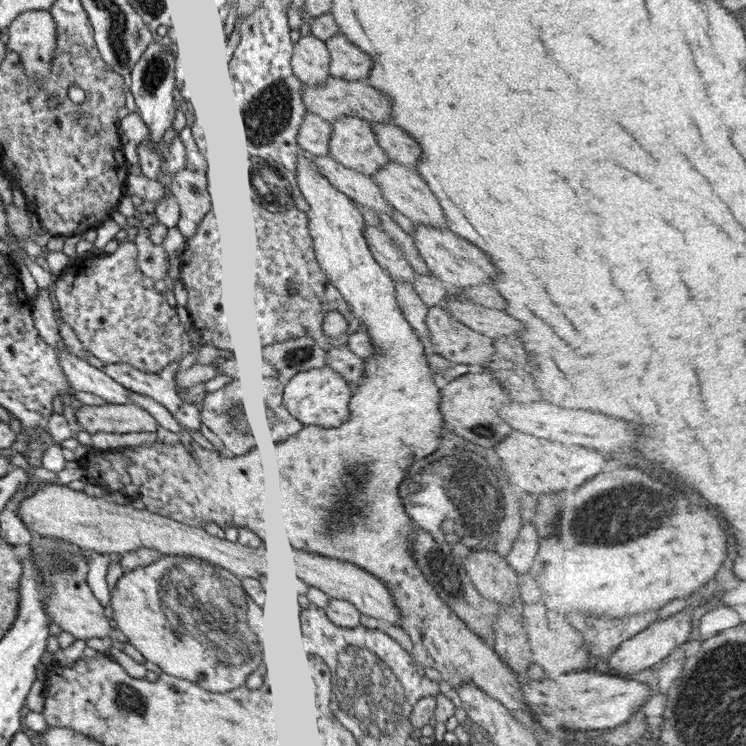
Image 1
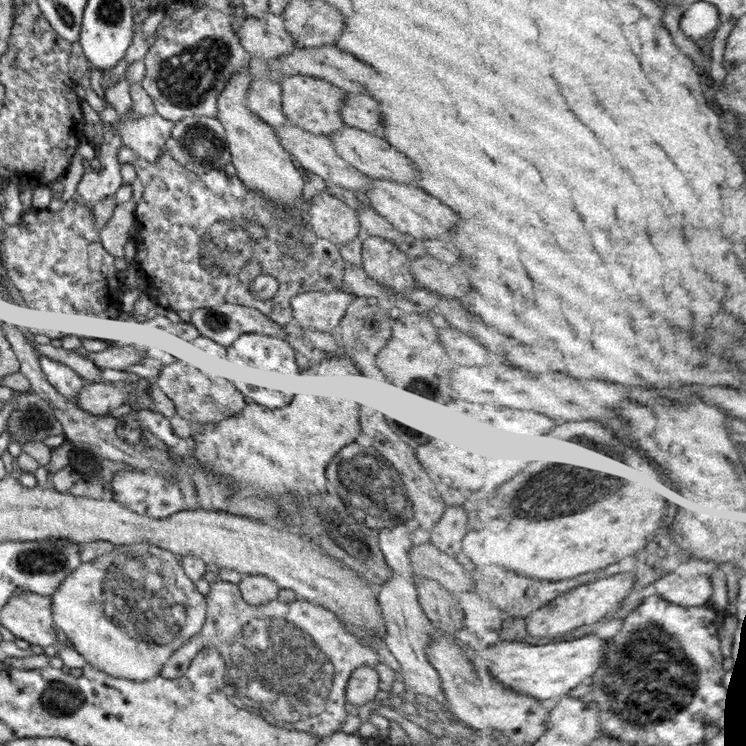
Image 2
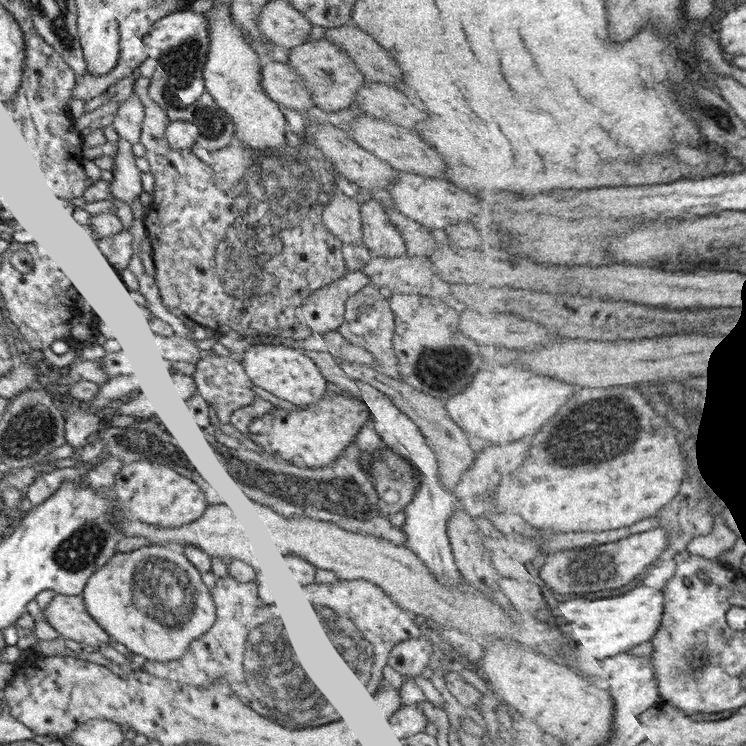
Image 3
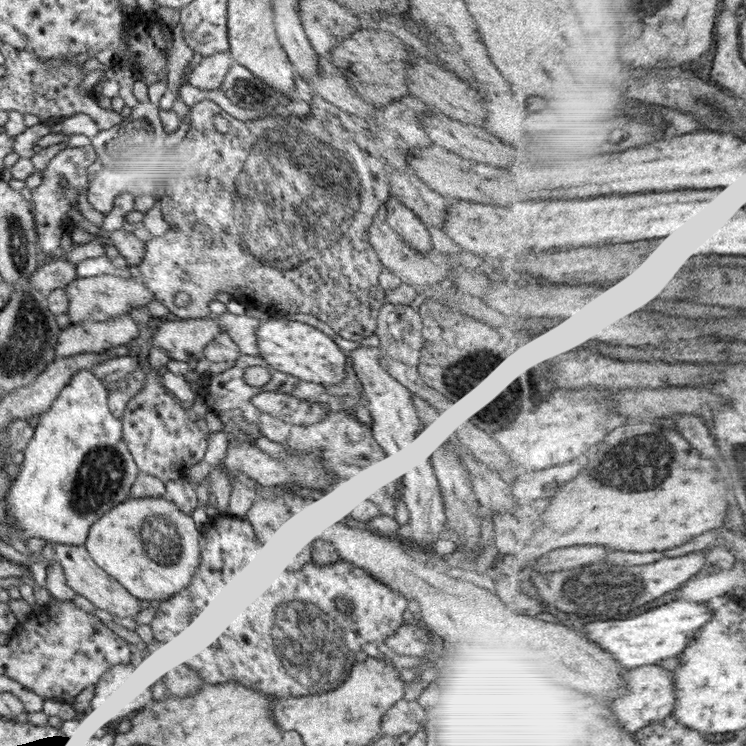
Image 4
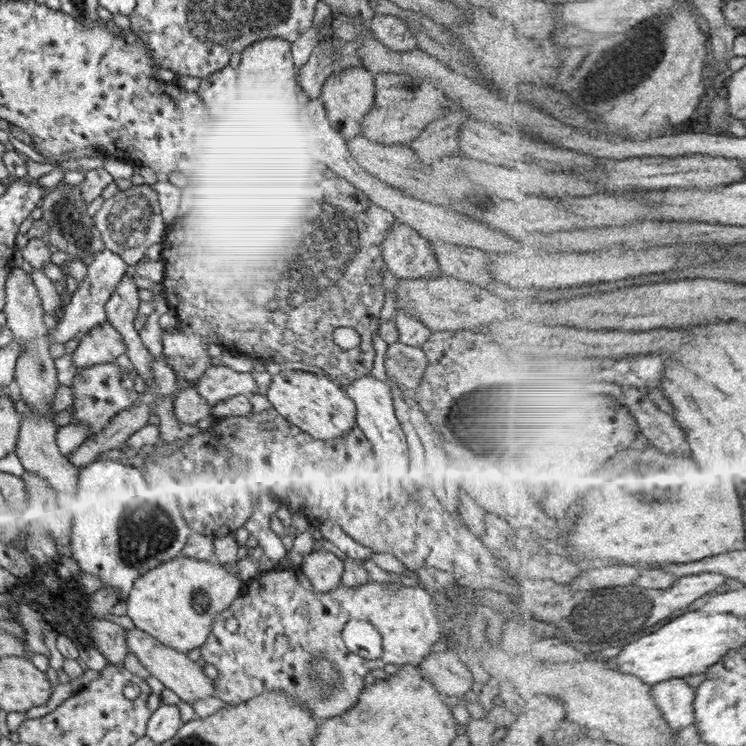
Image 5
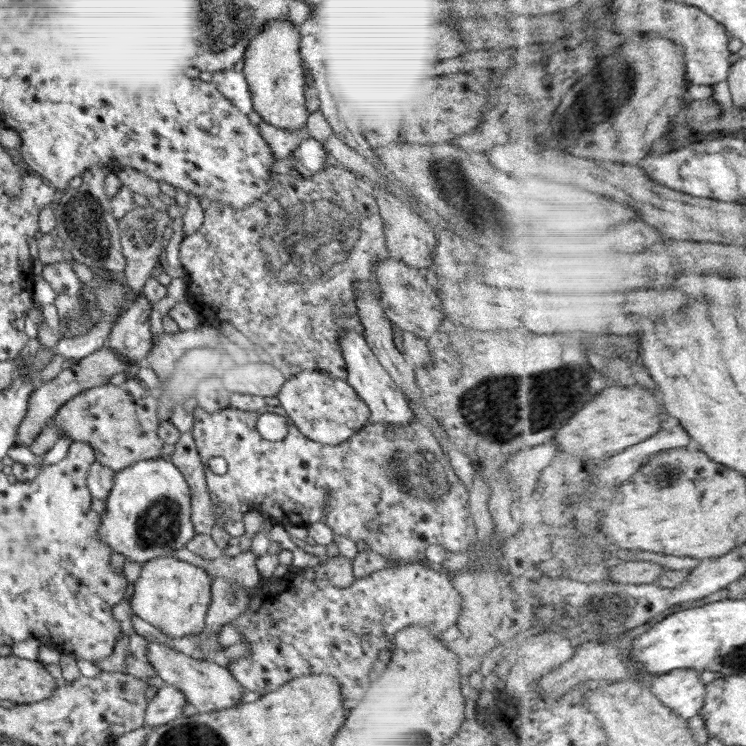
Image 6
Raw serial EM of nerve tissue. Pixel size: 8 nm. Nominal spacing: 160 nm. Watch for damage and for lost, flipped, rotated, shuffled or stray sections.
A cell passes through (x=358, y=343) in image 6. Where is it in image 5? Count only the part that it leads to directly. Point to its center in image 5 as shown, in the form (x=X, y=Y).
(x=375, y=415)

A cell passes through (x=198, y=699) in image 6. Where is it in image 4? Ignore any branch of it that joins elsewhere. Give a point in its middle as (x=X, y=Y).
(x=83, y=575)

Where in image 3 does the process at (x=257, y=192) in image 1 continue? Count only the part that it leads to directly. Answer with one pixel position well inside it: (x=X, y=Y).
(x=203, y=125)

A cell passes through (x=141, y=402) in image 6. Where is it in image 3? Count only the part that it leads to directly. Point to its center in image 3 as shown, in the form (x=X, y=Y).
(x=171, y=346)

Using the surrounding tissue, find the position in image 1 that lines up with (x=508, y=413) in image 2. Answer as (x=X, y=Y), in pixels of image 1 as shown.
(x=584, y=450)

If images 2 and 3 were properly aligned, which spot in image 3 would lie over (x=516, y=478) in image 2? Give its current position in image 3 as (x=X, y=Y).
(x=530, y=431)

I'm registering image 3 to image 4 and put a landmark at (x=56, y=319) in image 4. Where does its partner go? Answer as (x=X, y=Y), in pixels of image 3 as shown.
(x=58, y=406)

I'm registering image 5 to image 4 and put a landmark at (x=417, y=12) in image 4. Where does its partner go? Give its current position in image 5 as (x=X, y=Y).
(x=408, y=46)

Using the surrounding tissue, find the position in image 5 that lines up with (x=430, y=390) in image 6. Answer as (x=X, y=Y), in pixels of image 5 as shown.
(x=423, y=397)

